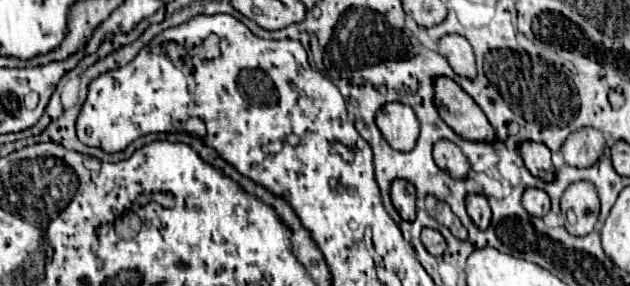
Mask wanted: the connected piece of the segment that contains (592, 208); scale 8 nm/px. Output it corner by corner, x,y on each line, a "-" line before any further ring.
576,181
570,183
562,195
562,213
566,213
566,209
574,209
578,221
574,227
568,227
570,235
588,235
600,215
600,199
596,195
596,187
588,181

